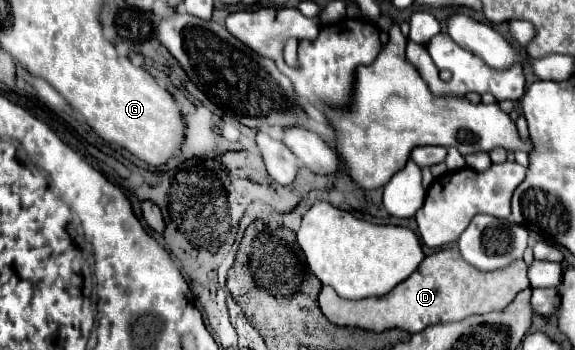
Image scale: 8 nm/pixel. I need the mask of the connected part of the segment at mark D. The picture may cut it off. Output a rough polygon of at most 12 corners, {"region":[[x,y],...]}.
{"region":[[457,248],[425,256],[389,294],[319,292],[337,326],[411,334],[505,310],[527,266],[481,272]]}

